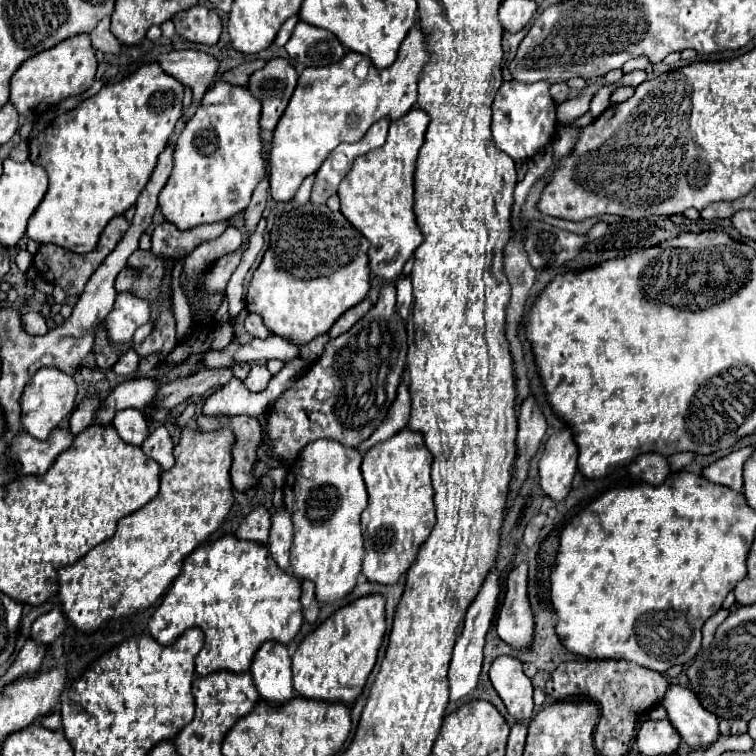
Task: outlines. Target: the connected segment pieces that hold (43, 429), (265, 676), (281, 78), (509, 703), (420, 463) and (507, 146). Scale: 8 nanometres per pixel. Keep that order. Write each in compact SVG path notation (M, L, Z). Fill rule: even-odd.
M45 367L39 369L31 381L25 385L23 397L21 397L21 423L27 433L31 433L37 439L47 439L49 433L69 417L69 413L75 407L77 397L77 383L71 375L63 373L57 367Z
M265 643L251 665L251 677L261 699L267 703L287 703L295 697L291 685L291 657L281 643Z
M271 59L249 77L247 89L261 101L261 129L275 129L297 85L297 71L287 59Z
M497 657L489 667L489 679L503 699L507 711L517 719L531 719L533 715L533 685L523 673L523 663L517 657Z
M403 429L395 433L391 439L377 443L363 455L363 479L369 493L369 505L361 515L361 527L363 527L363 545L365 545L365 557L363 557L363 575L371 583L381 585L393 585L399 581L399 577L415 563L417 551L423 545L423 541L429 537L433 525L435 525L435 507L433 507L433 487L431 487L431 463L433 457L427 451L423 443L423 435Z
M507 81L501 85L501 89L495 95L493 101L493 141L495 145L505 151L513 161L527 161L531 159L541 147L545 147L555 131L557 131L557 117L555 117L557 105L549 93L549 83L515 83Z

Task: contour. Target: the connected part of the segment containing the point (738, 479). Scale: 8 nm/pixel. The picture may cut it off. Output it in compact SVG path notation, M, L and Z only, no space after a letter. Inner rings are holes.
M743 447L739 451L733 451L725 457L721 457L719 461L715 461L713 465L703 469L703 477L711 479L717 485L725 485L733 491L741 491L743 487L743 463L745 459L755 451L755 447Z

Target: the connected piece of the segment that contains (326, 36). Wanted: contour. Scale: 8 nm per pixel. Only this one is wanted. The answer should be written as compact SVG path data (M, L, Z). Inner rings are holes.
M299 21L291 39L285 45L289 57L303 63L305 67L325 67L333 65L347 53L339 39L327 31Z

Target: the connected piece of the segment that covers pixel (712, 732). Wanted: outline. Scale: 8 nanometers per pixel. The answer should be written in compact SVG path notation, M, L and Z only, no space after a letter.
M671 683L661 707L667 711L669 721L675 725L685 743L695 747L705 747L719 737L717 717L701 707L695 693L681 685Z

